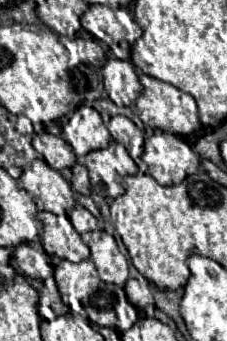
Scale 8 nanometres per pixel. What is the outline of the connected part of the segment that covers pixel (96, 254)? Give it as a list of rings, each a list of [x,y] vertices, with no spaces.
[[[105,230],[87,232],[83,242],[91,250],[91,260],[95,264],[97,276],[103,282],[123,286],[129,279],[129,260],[117,248],[117,242]]]

